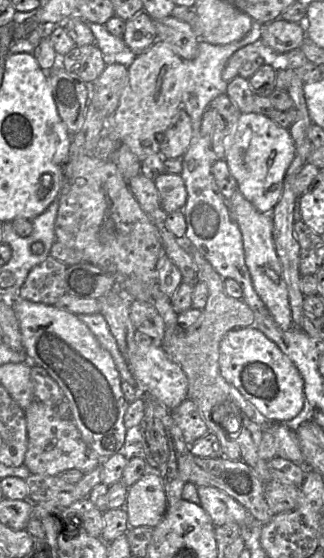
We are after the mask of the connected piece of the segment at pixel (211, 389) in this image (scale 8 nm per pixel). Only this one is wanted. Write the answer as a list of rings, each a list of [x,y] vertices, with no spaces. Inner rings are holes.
[[[178,237],[177,242],[197,265],[199,279],[203,280],[208,287],[208,300],[201,316],[193,325],[187,328],[182,328],[179,324],[173,329],[166,327],[164,338],[159,344],[168,357],[177,363],[186,374],[188,379],[187,399],[197,405],[208,432],[217,437],[222,457],[233,461],[243,461],[240,445],[228,439],[225,432],[215,423],[212,418],[212,409],[217,402],[230,400],[239,406],[250,420],[260,420],[261,418],[256,408],[244,398],[240,391],[224,379],[219,366],[219,349],[223,337],[230,330],[254,326],[254,313],[242,298],[233,298],[226,294],[224,279],[188,238]]]

